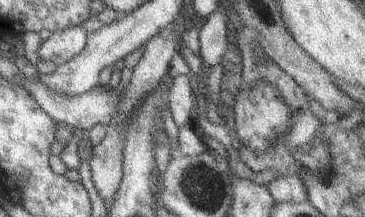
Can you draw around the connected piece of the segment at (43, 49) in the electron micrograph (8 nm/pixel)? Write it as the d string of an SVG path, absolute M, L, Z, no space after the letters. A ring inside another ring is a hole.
M79 26L55 32L46 41L41 41L37 49L37 59L51 61L53 65L59 66L75 57L85 47L86 37L87 32Z

